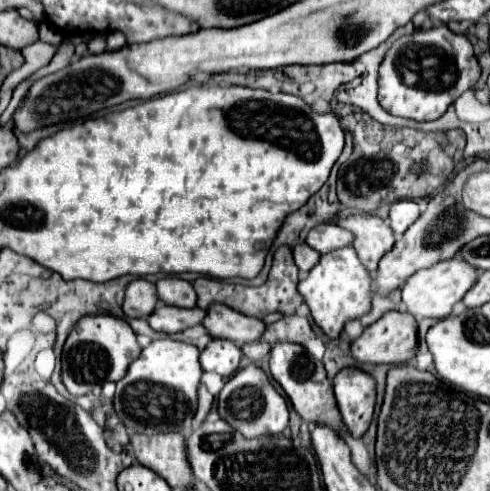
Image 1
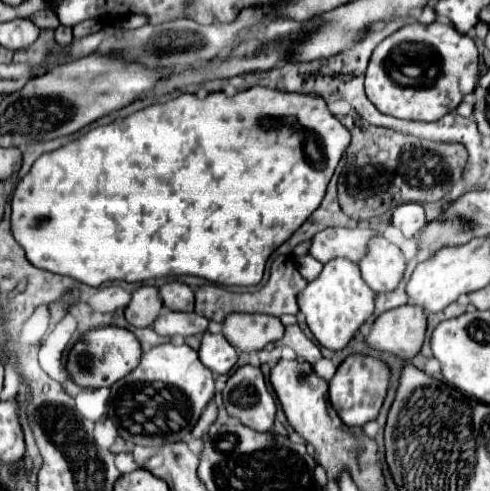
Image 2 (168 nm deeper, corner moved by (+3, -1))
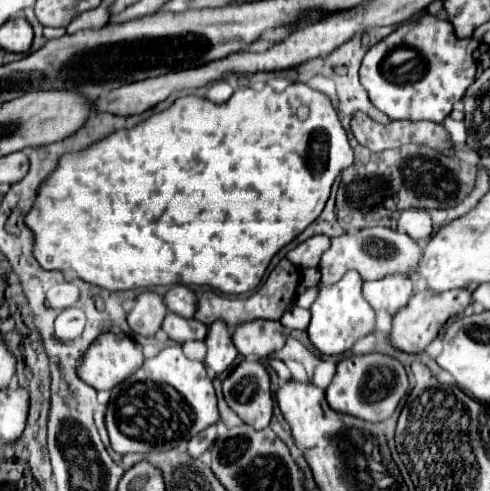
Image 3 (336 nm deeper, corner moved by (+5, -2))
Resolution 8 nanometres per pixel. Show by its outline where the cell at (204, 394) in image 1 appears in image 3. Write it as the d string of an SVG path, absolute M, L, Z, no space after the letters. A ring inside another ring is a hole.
M213 424L211 428L205 428L205 430L199 432L197 436L193 436L193 438L189 440L189 456L197 458L199 454L203 454L203 452L213 444L215 436L217 436L217 424Z

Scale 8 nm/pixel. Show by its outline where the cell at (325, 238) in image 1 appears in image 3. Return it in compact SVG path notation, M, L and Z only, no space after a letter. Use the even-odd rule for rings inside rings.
M383 226L365 228L359 232L347 232L341 236L331 238L329 250L323 252L319 270L321 270L321 282L323 284L335 284L347 270L357 270L363 280L377 280L393 272L409 274L417 268L417 262L421 258L421 248L415 240L411 240L407 234Z

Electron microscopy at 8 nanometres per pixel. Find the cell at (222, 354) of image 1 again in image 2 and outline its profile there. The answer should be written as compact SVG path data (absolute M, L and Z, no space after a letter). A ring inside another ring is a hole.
M205 333L201 339L199 349L201 363L213 371L213 375L223 375L233 369L237 363L237 351L233 345L227 343L227 339L221 333Z

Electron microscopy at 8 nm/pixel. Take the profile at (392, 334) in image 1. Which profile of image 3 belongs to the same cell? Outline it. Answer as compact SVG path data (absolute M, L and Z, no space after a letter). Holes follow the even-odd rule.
M423 290L417 292L409 304L405 308L401 308L395 316L393 316L393 326L387 334L389 342L393 348L409 352L409 354L417 354L423 352L425 346L437 336L439 328L447 322L447 318L453 314L459 314L467 308L467 304L471 302L471 292L469 290L455 290L455 292L443 292L443 294L435 294L431 290Z

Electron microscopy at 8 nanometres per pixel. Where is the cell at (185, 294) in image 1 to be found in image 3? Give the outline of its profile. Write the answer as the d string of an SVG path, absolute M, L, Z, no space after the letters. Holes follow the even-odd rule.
M183 284L169 288L167 294L163 296L163 300L165 300L165 304L167 304L167 308L171 312L175 312L175 314L179 314L183 318L193 318L195 310L197 310L195 294Z

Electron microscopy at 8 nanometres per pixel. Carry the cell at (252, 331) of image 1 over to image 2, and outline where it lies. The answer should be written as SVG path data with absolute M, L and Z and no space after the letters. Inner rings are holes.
M233 313L225 317L223 335L225 339L245 351L261 351L265 345L275 343L283 337L285 327L277 317L271 315L249 315L249 313Z

